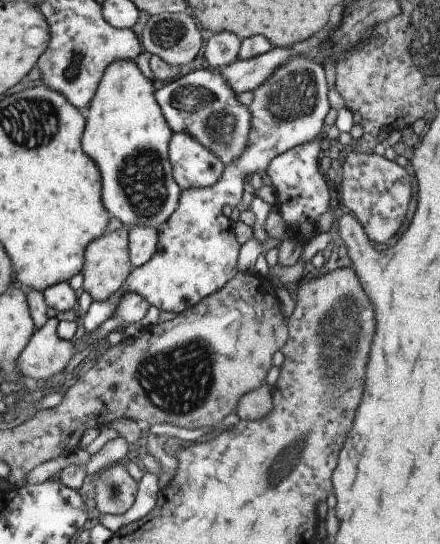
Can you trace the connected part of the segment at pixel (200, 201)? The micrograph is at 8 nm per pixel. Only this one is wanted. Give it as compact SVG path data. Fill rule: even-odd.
M303 54L292 57L278 67L253 93L253 100L248 105L251 112L251 127L248 133L248 144L245 151L231 165L224 165L220 178L211 186L201 189L183 189L180 193L174 212L162 223L157 231L157 243L154 254L148 262L130 271L121 288L137 292L149 306L158 310L167 310L176 314L184 312L196 305L204 297L211 295L228 282L236 273L237 256L240 245L236 242L233 232L233 221L224 216L220 209L224 204L234 207L241 197L244 184L253 172L260 174L275 156L310 142L318 133L324 130L322 120L328 114L330 105L327 101L328 86L325 81L324 69L318 62L307 59Z

